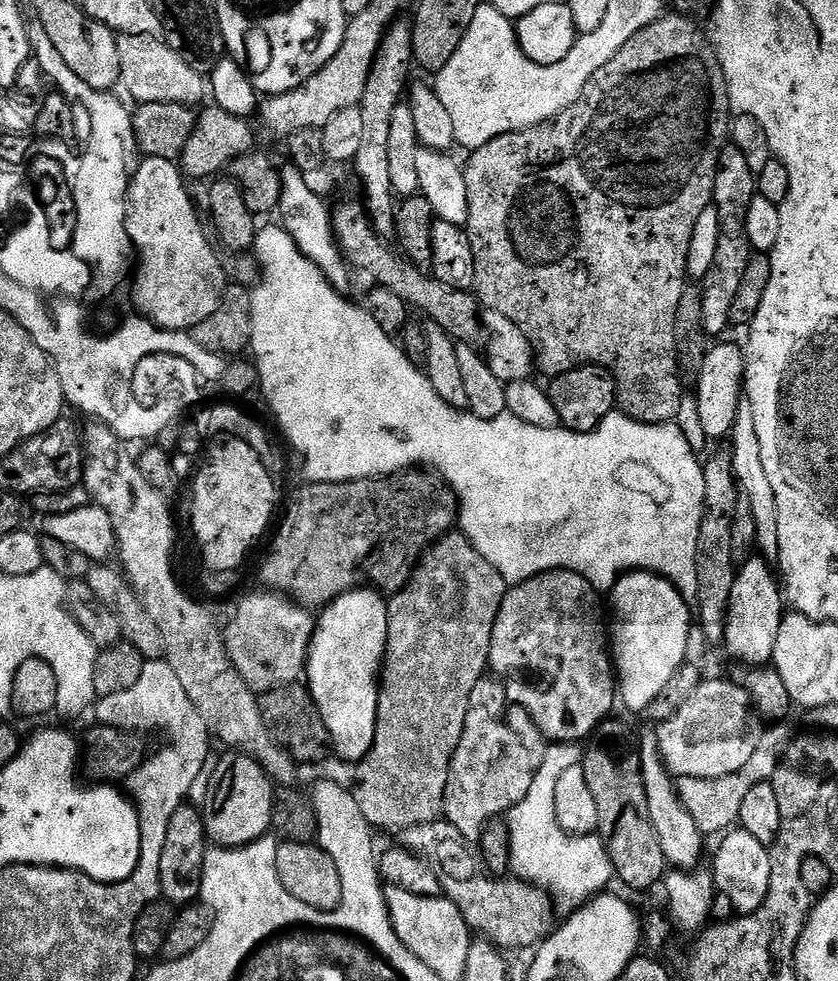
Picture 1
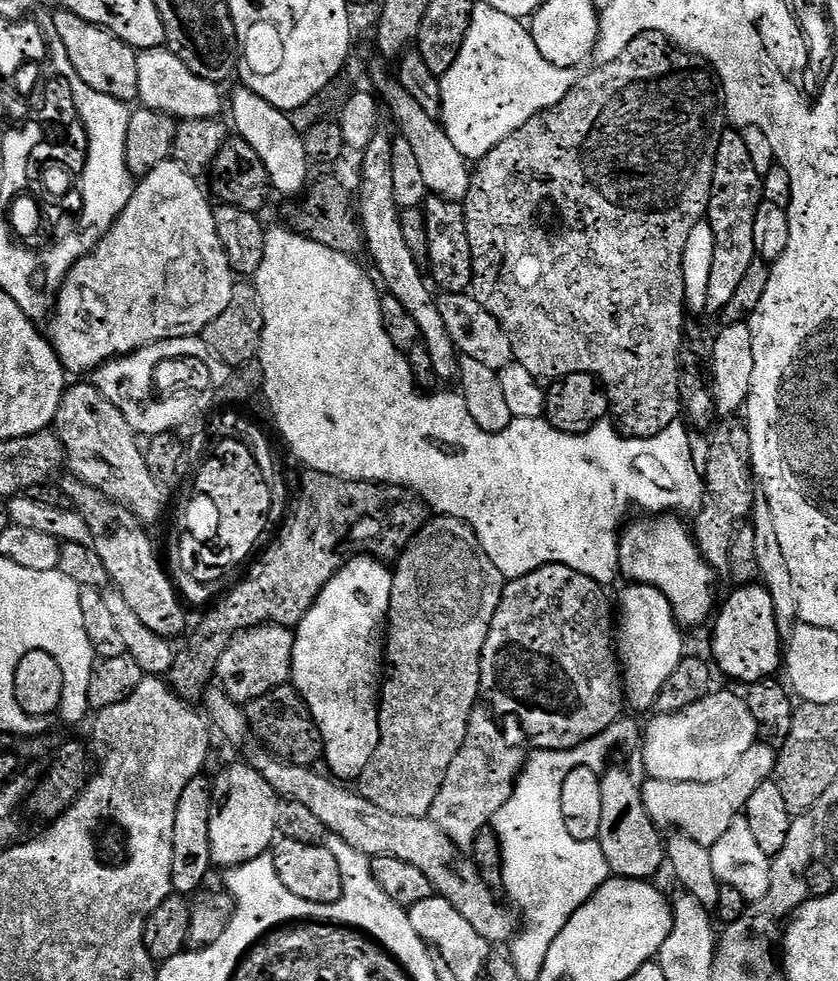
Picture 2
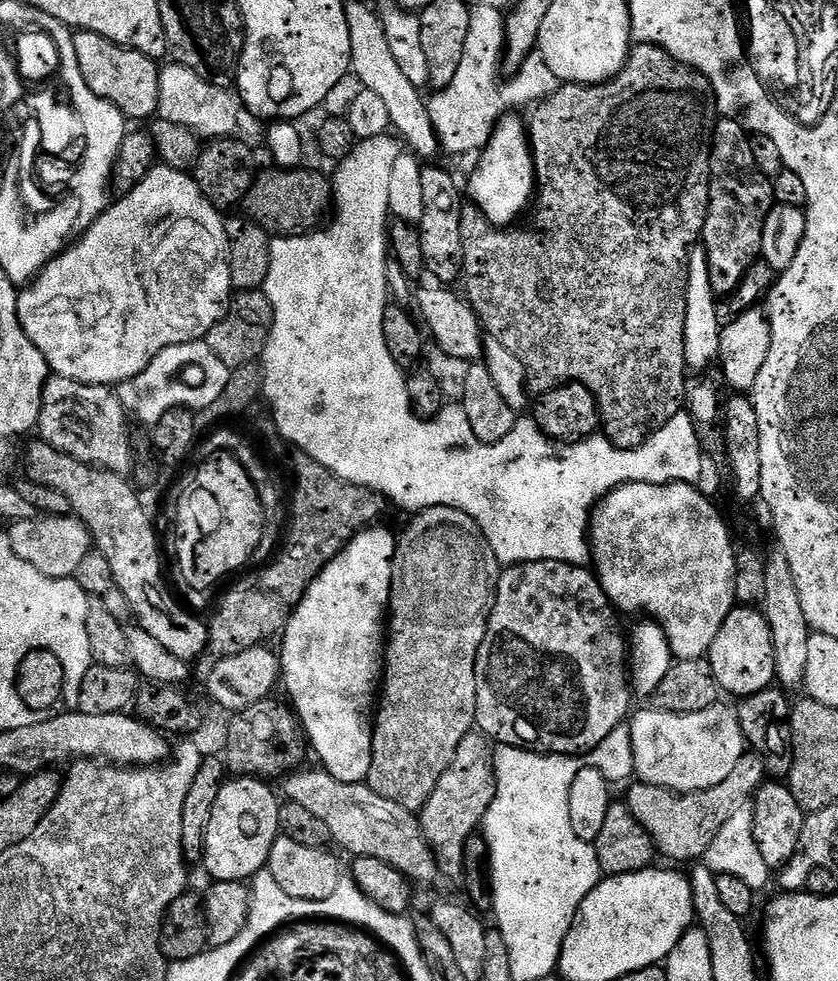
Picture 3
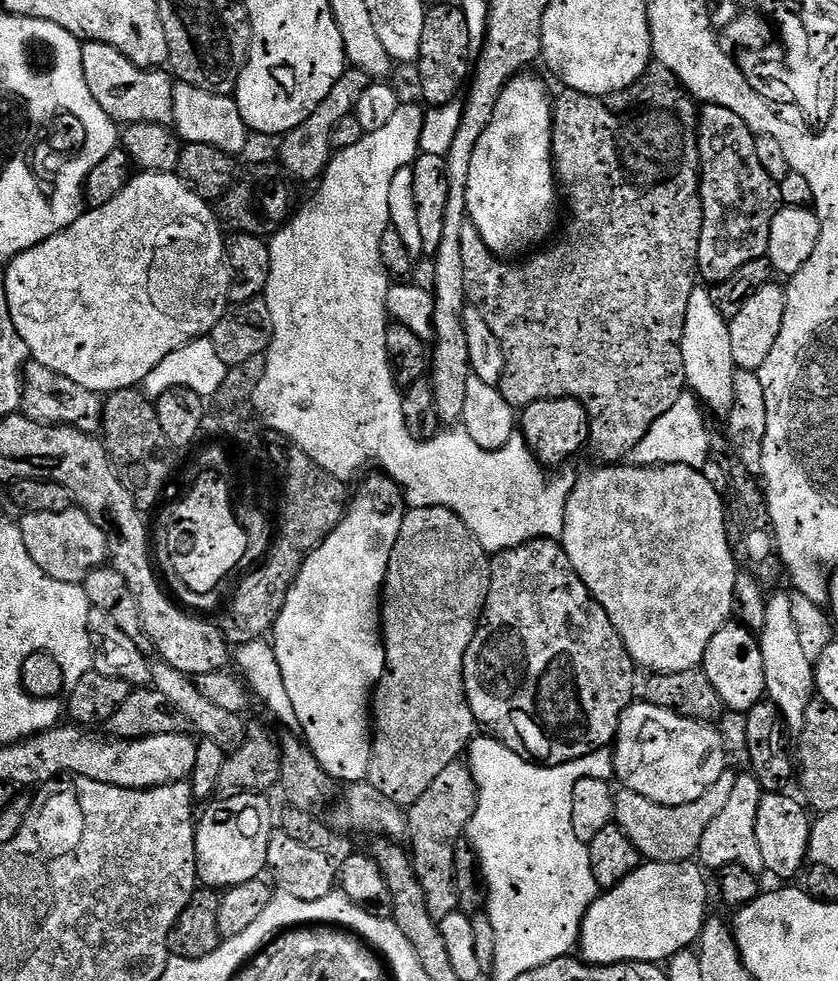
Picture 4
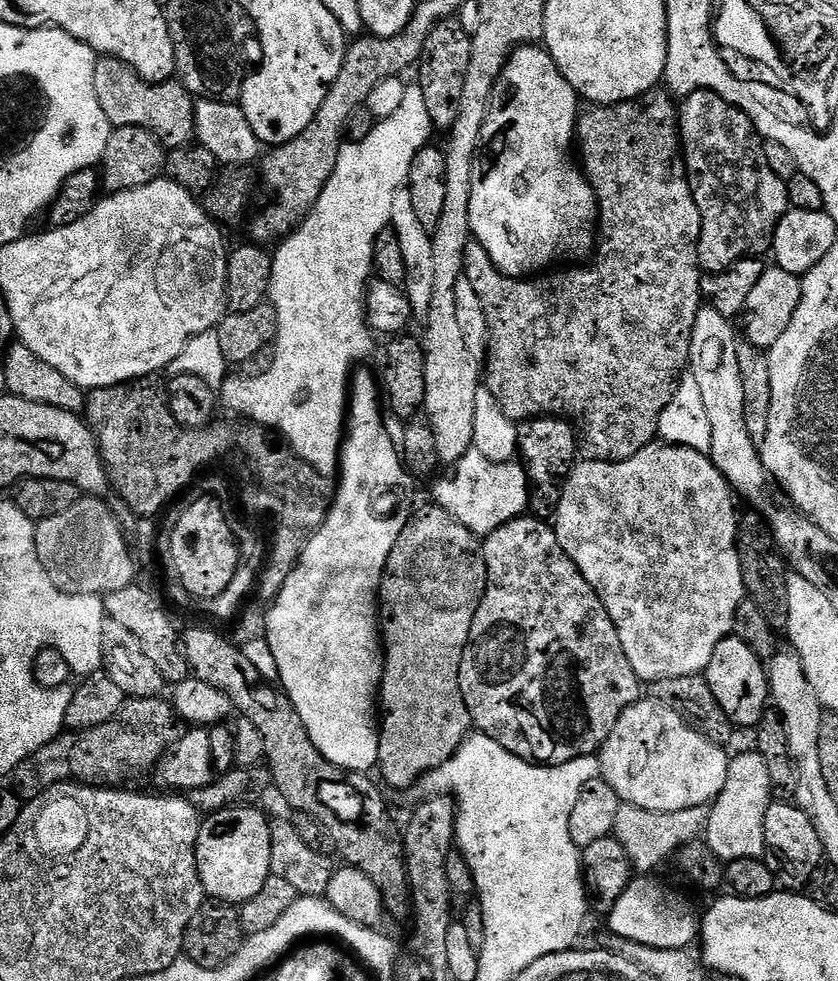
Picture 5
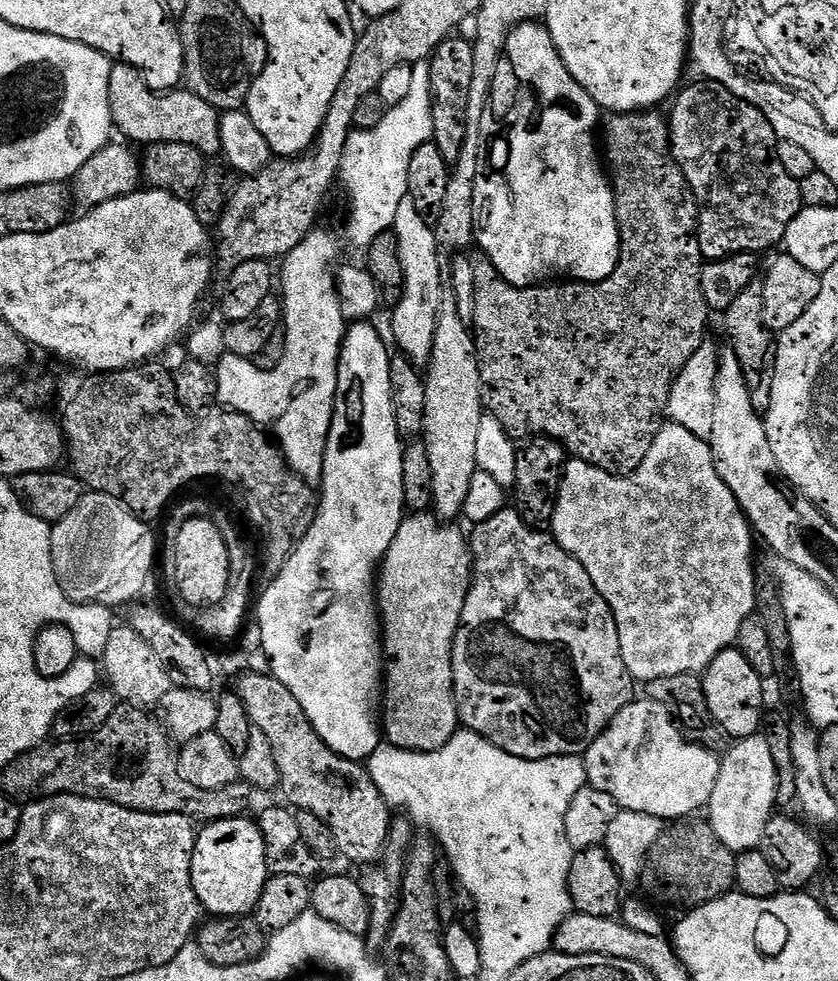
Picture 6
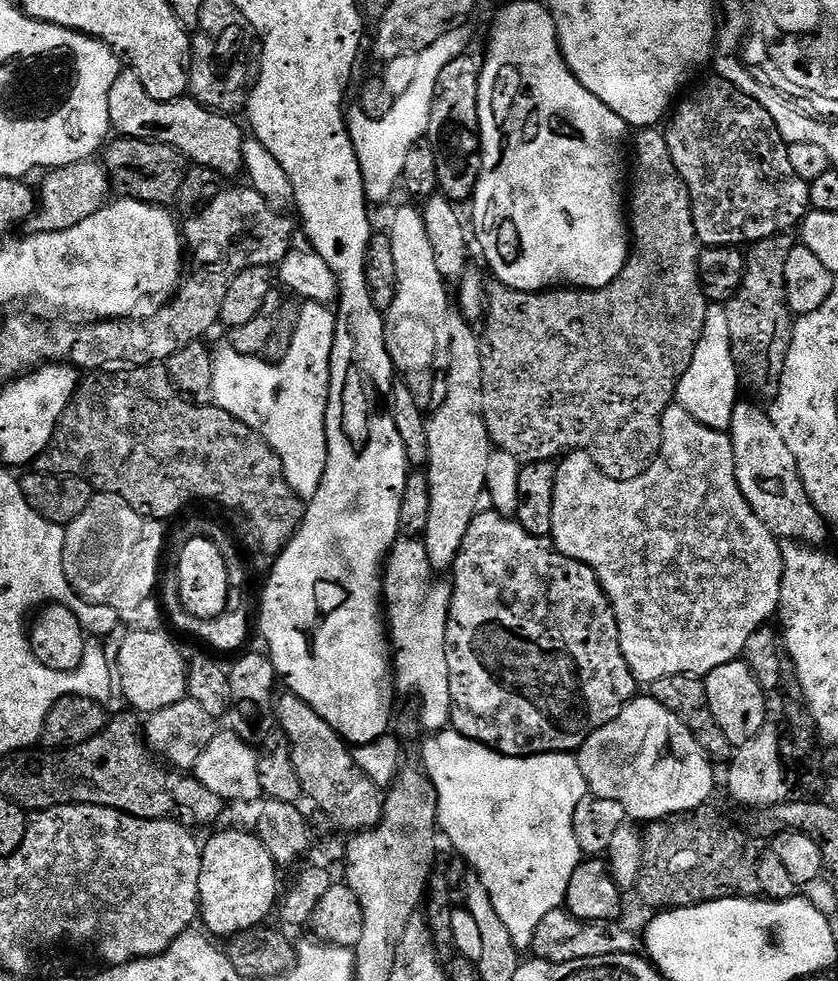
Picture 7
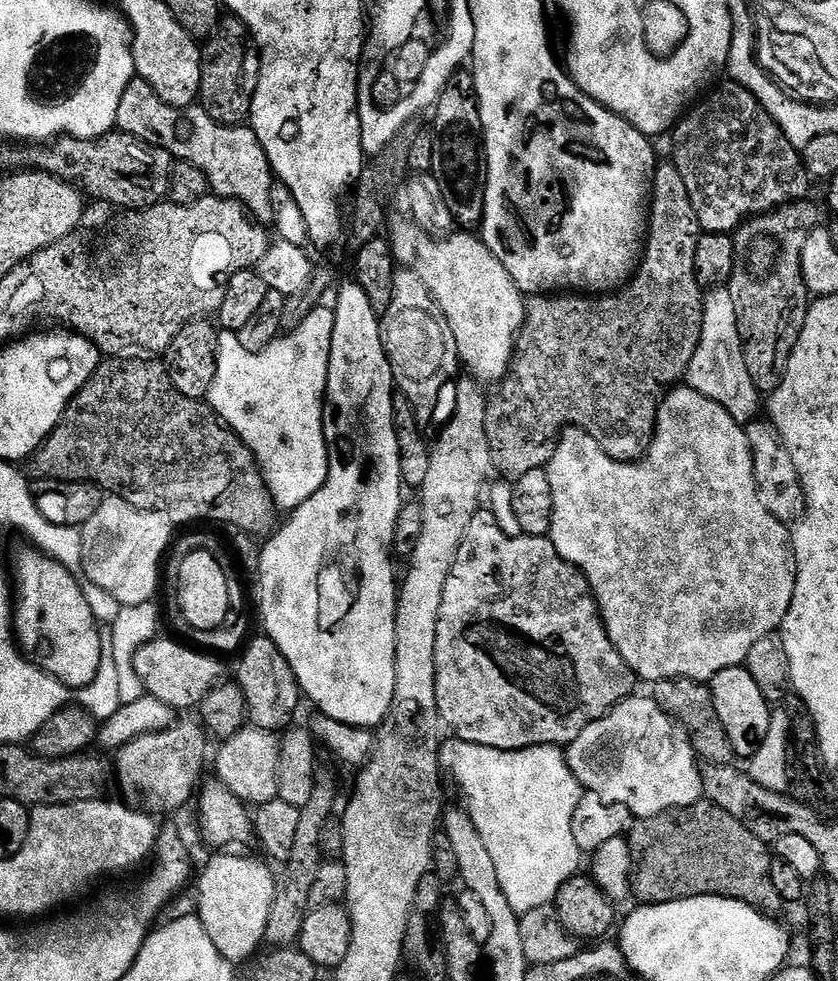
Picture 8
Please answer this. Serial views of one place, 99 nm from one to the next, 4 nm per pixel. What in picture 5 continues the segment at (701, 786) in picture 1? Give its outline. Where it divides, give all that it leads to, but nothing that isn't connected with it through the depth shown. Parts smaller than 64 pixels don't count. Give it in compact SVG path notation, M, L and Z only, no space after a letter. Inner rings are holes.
M621 803L618 818L614 818L614 835L618 842L622 842L622 850L626 850L633 869L640 874L652 874L659 864L666 863L668 859L671 861L680 849L695 841L705 831L708 814L707 807L655 812Z

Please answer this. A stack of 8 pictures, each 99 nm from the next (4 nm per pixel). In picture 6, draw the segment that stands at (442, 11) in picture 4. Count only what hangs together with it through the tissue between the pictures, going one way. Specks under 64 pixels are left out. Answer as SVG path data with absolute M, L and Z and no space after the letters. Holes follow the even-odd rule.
M456 34L442 41L431 57L432 69L427 73L432 87L431 143L442 150L442 158L451 166L458 162L466 142L466 104L470 102L470 82L474 79L474 50L472 41Z

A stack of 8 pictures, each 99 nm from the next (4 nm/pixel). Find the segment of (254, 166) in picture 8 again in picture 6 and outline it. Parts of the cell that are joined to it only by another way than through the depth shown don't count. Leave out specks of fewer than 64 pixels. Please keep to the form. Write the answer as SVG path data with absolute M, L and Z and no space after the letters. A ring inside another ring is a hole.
M116 62L110 70L110 110L115 131L121 132L125 136L121 137L133 145L182 142L197 148L205 158L212 158L220 152L221 113L217 108L187 90L150 90L139 72L128 64Z

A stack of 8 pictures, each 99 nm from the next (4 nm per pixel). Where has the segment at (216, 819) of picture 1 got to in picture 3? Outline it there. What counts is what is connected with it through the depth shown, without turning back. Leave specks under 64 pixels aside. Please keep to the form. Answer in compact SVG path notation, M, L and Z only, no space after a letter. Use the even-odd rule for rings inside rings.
M241 776L229 779L218 790L218 802L210 818L204 843L202 868L212 875L213 881L239 880L251 881L257 872L265 871L270 850L274 846L280 830L281 801L267 788L260 778Z

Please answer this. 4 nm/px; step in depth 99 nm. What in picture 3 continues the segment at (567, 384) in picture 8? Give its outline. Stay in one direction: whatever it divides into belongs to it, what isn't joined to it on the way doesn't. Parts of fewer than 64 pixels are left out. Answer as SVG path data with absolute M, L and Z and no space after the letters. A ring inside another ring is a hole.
M636 44L628 53L628 60L624 63L624 69L618 75L612 77L606 84L565 84L561 83L556 91L551 96L545 96L531 109L532 120L527 121L528 138L532 145L532 160L536 163L536 179L538 181L538 191L534 197L534 212L536 208L536 228L520 228L521 226L509 226L506 228L498 228L495 224L491 224L480 209L475 206L464 206L460 209L460 221L462 222L462 250L464 251L464 270L462 273L464 284L463 291L466 293L466 299L477 316L480 318L481 324L491 335L498 338L498 342L502 342L502 346L506 346L506 350L510 350L510 354L515 354L518 362L522 362L522 366L526 366L526 374L528 375L528 387L533 393L539 394L549 392L551 388L557 388L563 384L581 384L586 386L586 390L590 390L590 394L594 394L594 398L598 402L598 410L600 411L600 428L602 435L616 448L636 448L639 444L643 444L657 428L664 425L667 420L674 418L674 414L678 414L686 404L686 381L684 382L684 372L689 371L688 363L686 362L686 290L688 289L688 259L692 253L692 249L701 243L704 227L706 226L706 218L708 217L708 203L710 202L710 154L712 153L712 131L716 128L718 119L718 109L716 107L716 93L712 91L712 84L707 80L701 72L696 69L686 66L682 62L678 62L664 48L660 48L657 44Z

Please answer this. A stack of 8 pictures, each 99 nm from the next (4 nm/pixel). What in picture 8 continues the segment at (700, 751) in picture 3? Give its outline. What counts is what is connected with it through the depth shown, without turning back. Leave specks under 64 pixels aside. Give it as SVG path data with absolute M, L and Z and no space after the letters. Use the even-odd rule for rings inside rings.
M633 694L627 700L623 700L617 708L609 710L600 720L595 720L592 724L586 726L586 730L582 730L582 734L578 734L578 738L574 738L574 742L567 745L566 757L568 766L574 778L579 782L581 789L584 792L593 792L602 797L608 804L621 804L631 810L633 817L639 818L642 816L657 816L663 812L668 812L671 808L685 808L691 804L701 803L704 795L704 787L702 786L702 778L700 777L702 768L698 763L698 757L691 742L688 741L688 736L684 733L683 728L679 727L676 721L670 719L661 708L658 707L655 700L647 695Z

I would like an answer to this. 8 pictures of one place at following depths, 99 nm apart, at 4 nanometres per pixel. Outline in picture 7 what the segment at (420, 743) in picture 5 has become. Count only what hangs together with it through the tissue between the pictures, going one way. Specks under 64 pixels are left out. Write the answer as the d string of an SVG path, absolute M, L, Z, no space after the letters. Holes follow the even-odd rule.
M401 535L392 545L384 561L384 598L386 627L390 633L390 648L394 653L394 684L404 692L413 692L420 703L420 724L425 733L443 732L452 723L450 702L450 668L446 662L446 626L452 601L452 589L436 580L437 569L432 567L423 539Z

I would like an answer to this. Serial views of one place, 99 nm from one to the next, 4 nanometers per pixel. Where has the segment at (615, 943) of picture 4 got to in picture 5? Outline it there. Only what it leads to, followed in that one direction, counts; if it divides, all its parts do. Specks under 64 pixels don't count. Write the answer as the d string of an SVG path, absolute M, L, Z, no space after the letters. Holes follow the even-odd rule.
M636 878L630 886L626 886L622 898L618 898L618 902L606 916L609 926L612 927L609 928L611 935L621 936L630 942L638 942L642 946L654 946L658 950L688 948L691 940L697 939L702 923L701 917L698 912L696 916L695 906L682 893L675 892L670 885L663 884L660 880L652 879L656 878Z

